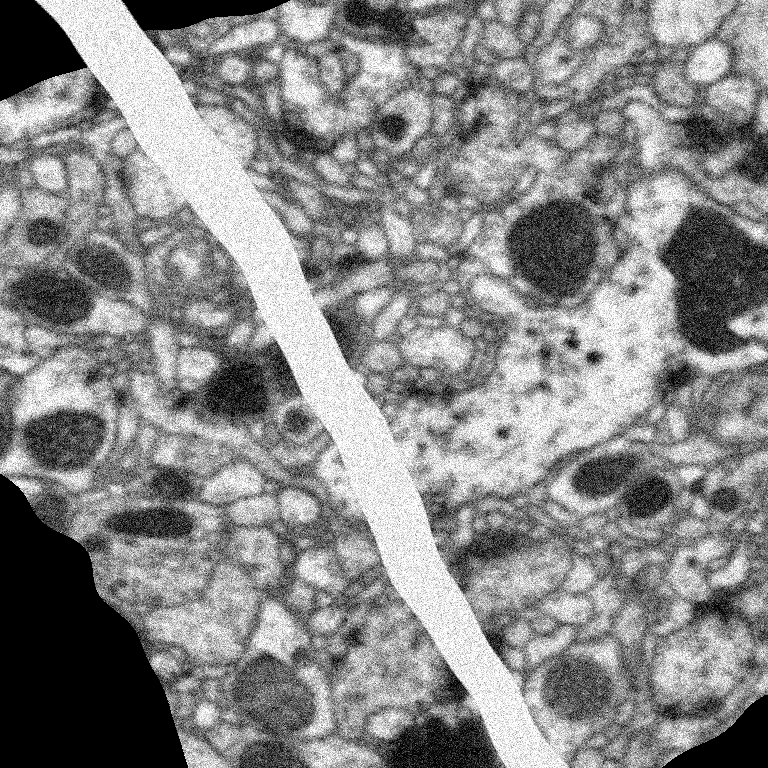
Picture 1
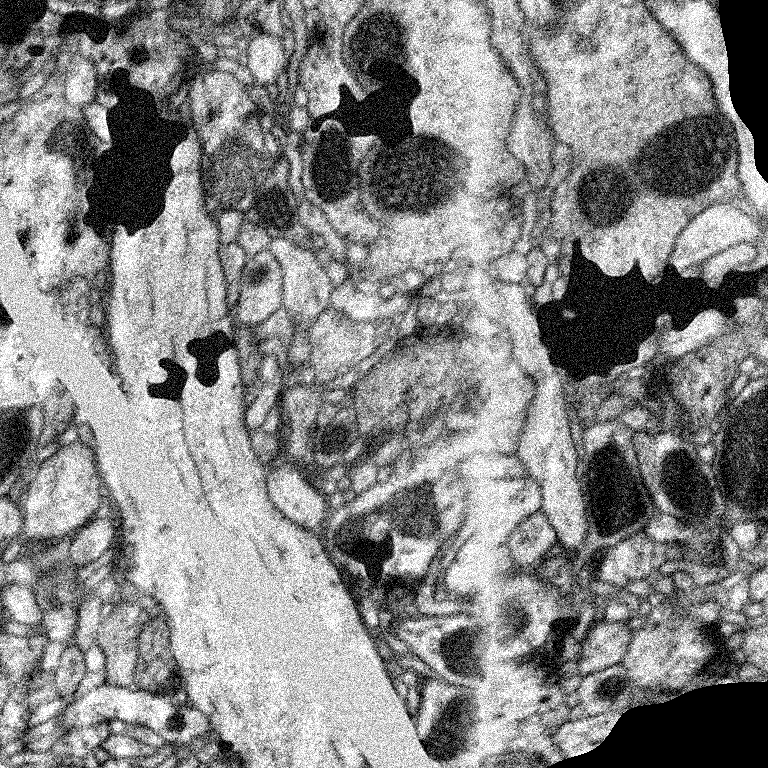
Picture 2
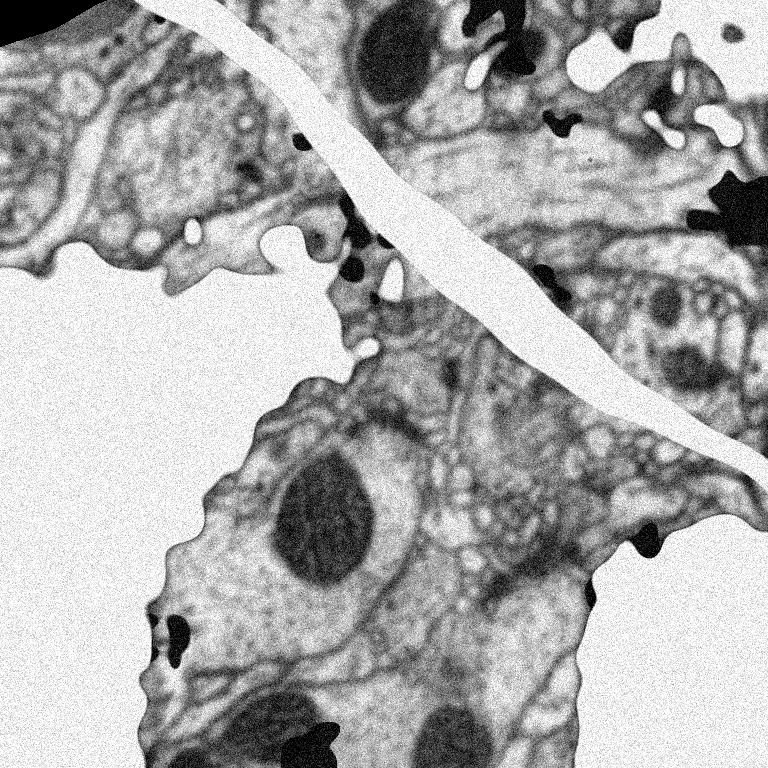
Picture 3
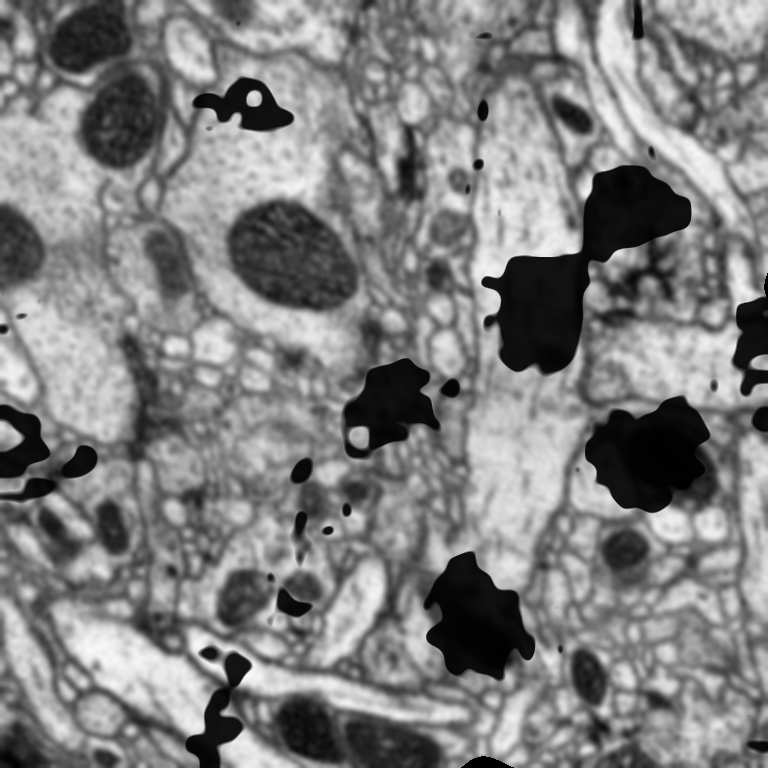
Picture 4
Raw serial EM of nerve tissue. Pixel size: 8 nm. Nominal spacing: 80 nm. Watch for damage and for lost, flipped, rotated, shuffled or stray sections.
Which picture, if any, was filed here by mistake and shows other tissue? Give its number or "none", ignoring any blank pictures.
1

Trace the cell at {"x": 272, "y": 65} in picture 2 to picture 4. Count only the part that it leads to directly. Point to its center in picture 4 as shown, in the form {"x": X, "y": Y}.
{"x": 411, "y": 102}

